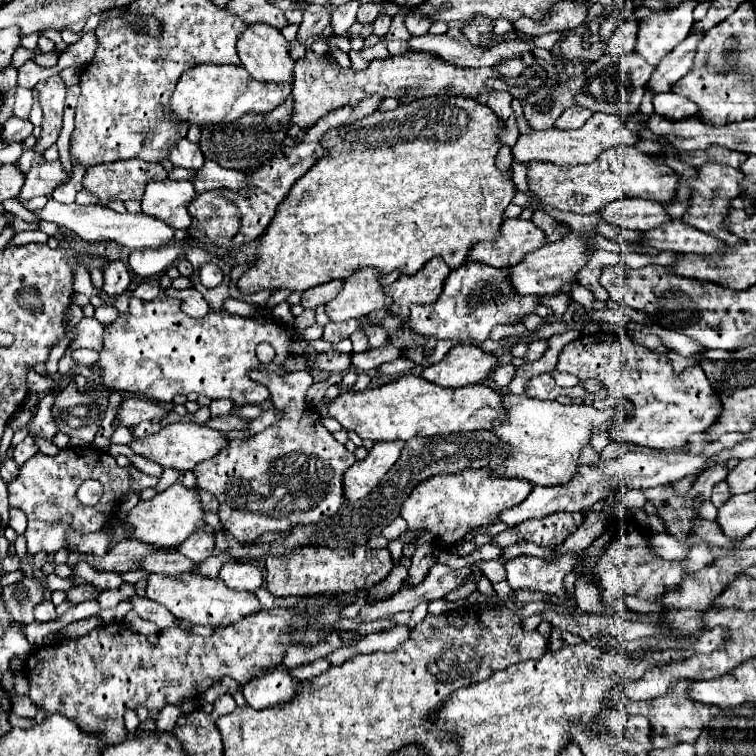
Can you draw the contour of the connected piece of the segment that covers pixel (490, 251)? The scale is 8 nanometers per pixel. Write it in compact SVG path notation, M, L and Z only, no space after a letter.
M506 219L502 223L498 241L478 243L470 251L470 261L482 261L494 267L512 267L528 253L546 245L546 233L532 223L532 219Z

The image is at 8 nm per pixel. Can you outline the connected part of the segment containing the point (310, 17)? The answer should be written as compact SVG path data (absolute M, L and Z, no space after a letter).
M304 11L303 21L299 25L296 41L305 44L313 35L321 33L330 25L331 13L323 11L320 13L307 13Z

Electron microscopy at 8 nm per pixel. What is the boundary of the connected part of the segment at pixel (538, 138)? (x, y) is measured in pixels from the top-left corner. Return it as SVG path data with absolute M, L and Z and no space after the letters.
M594 113L580 129L550 127L546 131L532 131L528 135L520 135L516 145L512 147L512 153L518 161L524 161L524 163L542 161L542 163L554 163L554 165L576 165L576 163L596 161L598 155L610 147L616 147L616 145L634 147L638 145L638 141L640 137L624 125L620 115Z

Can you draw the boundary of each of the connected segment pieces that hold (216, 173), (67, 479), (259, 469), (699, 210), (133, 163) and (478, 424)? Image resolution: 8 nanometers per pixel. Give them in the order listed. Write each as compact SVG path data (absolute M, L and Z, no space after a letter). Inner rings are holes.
M206 161L204 167L198 171L194 179L196 193L204 193L210 189L230 189L230 191L242 191L246 189L248 183L248 173L246 171L236 171L236 169L224 169L214 161Z
M88 445L60 449L60 453L54 457L36 453L30 461L26 461L20 467L18 477L12 483L8 483L10 505L22 509L28 517L28 529L24 533L26 539L30 533L28 553L34 555L38 551L46 551L46 553L60 551L66 545L68 529L74 529L78 533L94 533L106 529L112 517L116 515L122 499L128 493L132 493L134 483L130 483L130 479L134 477L138 481L138 473L140 471L134 465L120 469L112 455ZM86 479L98 479L104 485L104 495L100 503L92 507L82 505L76 499L76 491Z
M308 369L286 377L260 371L254 379L268 385L274 407L284 413L282 423L270 425L252 439L234 439L214 461L194 467L196 485L220 501L218 517L240 543L296 523L318 523L338 513L346 503L342 475L354 465L354 453L328 433L316 411L304 407L304 395L312 385Z
M710 163L710 165L702 165L698 169L700 177L692 183L692 205L690 209L684 213L684 221L712 237L718 237L722 239L724 243L728 243L730 247L736 247L736 245L746 245L744 239L736 237L734 233L728 231L728 225L726 225L726 215L730 213L732 209L732 199L742 191L742 181L744 181L744 175L740 169L730 169L730 167L724 167L726 171L718 171L720 167Z
M142 159L120 160L86 169L82 187L98 197L100 205L108 205L112 199L142 199L146 183L162 181L166 177L168 171L160 163L146 163Z
M404 375L394 383L362 393L340 393L328 403L328 413L344 429L356 431L362 439L372 441L408 441L412 437L432 437L458 431L480 431L492 429L494 421L506 421L504 397L482 385L474 383L458 389L442 389L422 377Z

